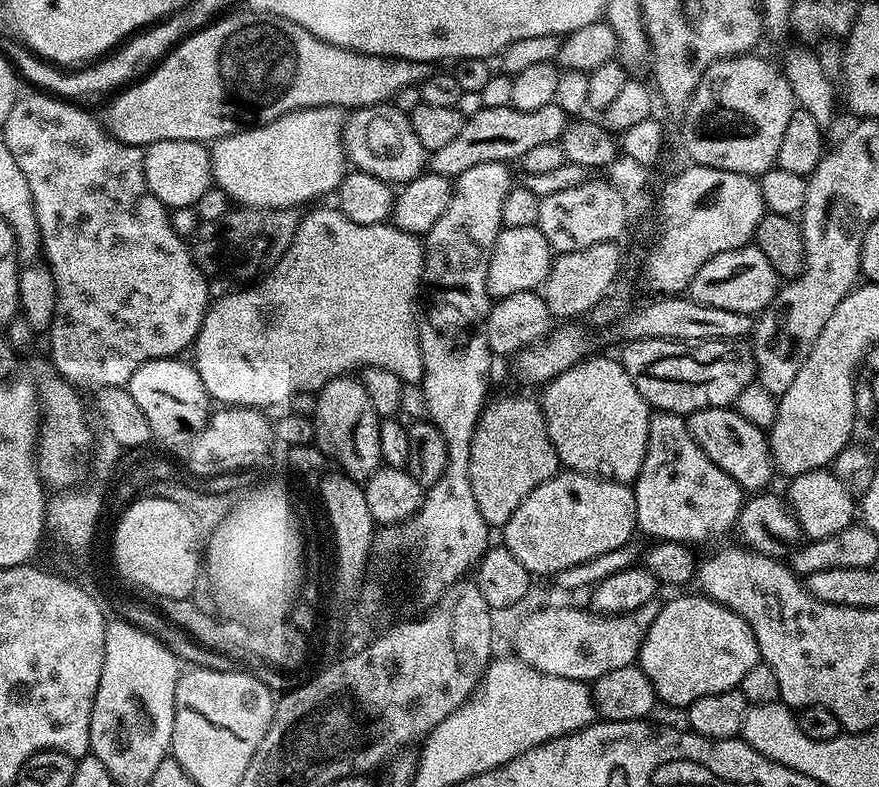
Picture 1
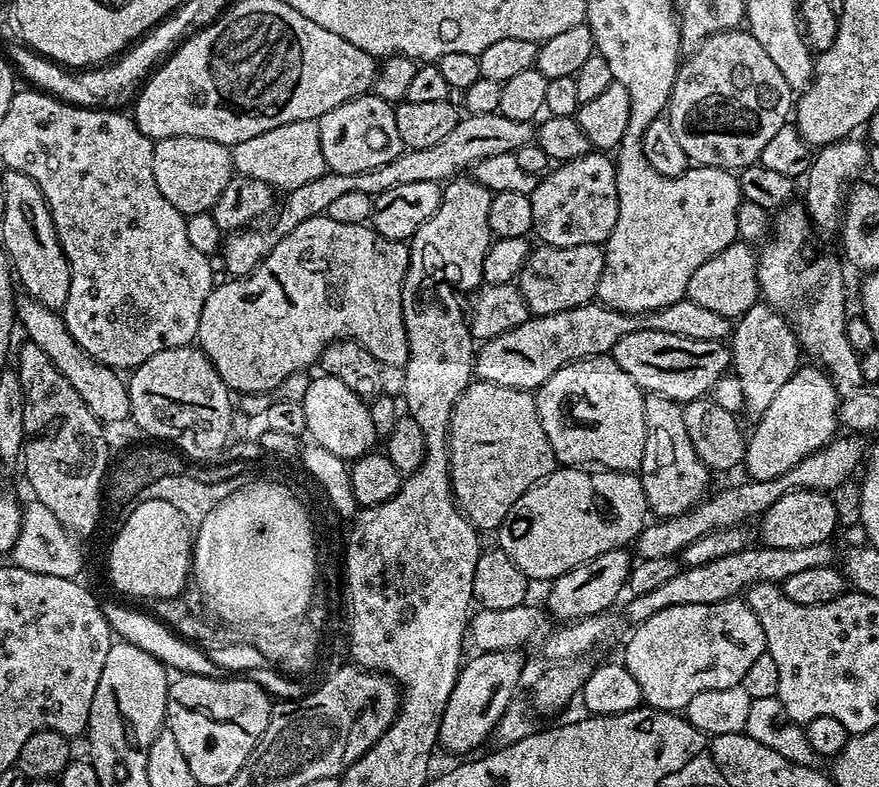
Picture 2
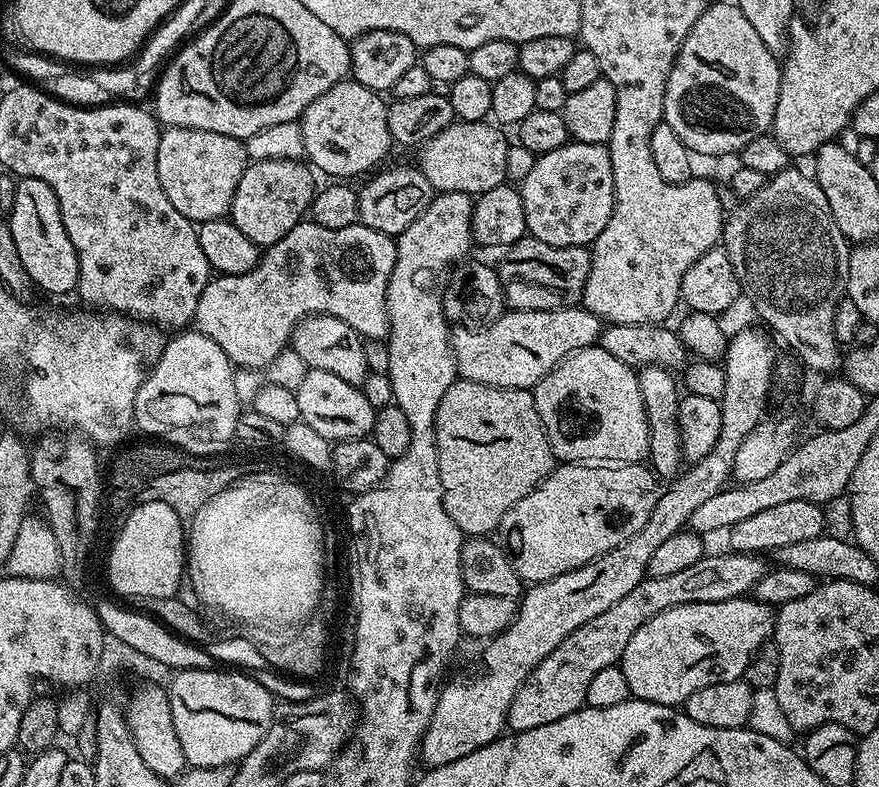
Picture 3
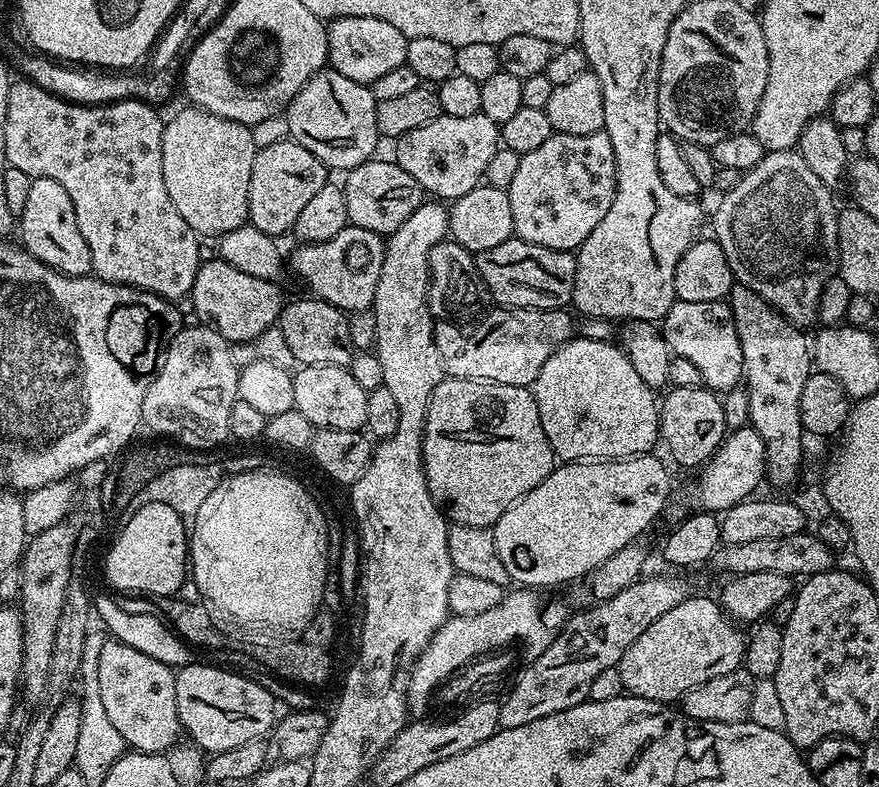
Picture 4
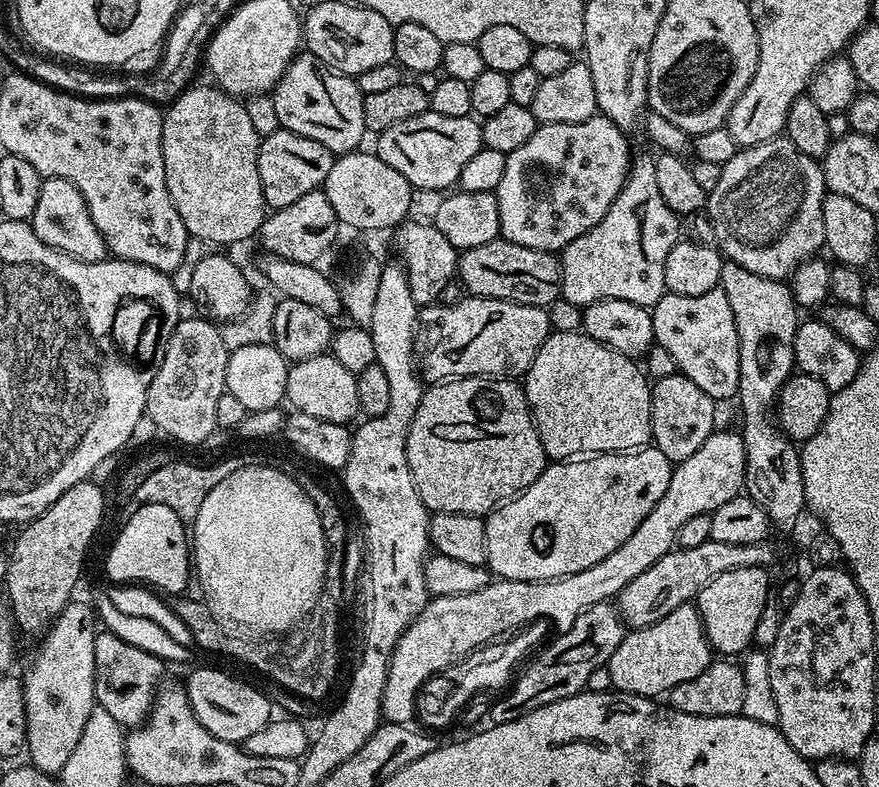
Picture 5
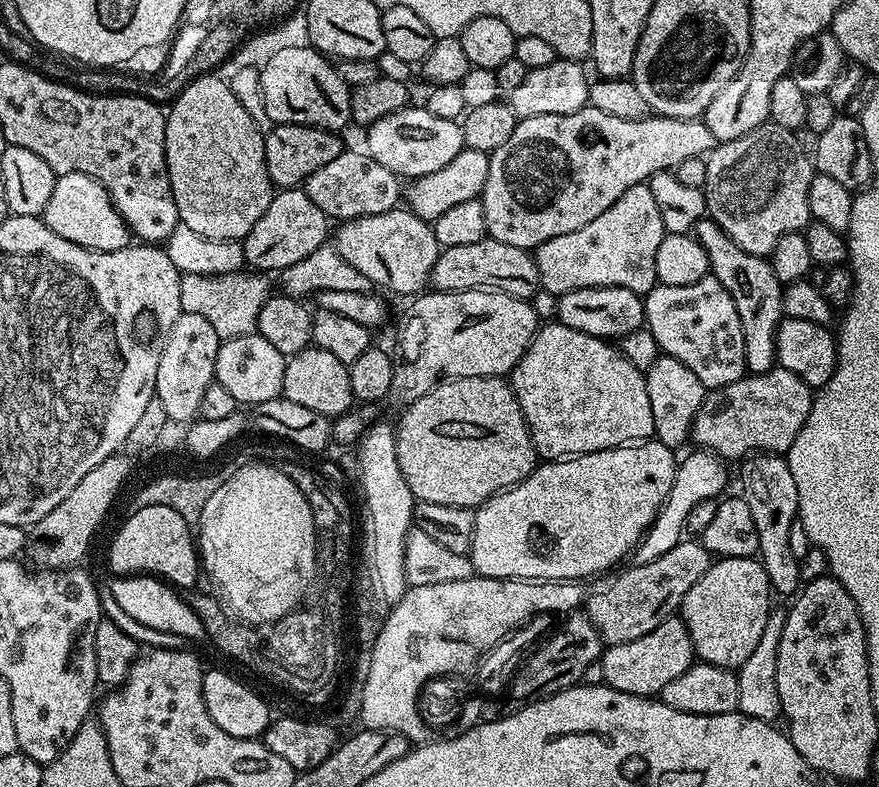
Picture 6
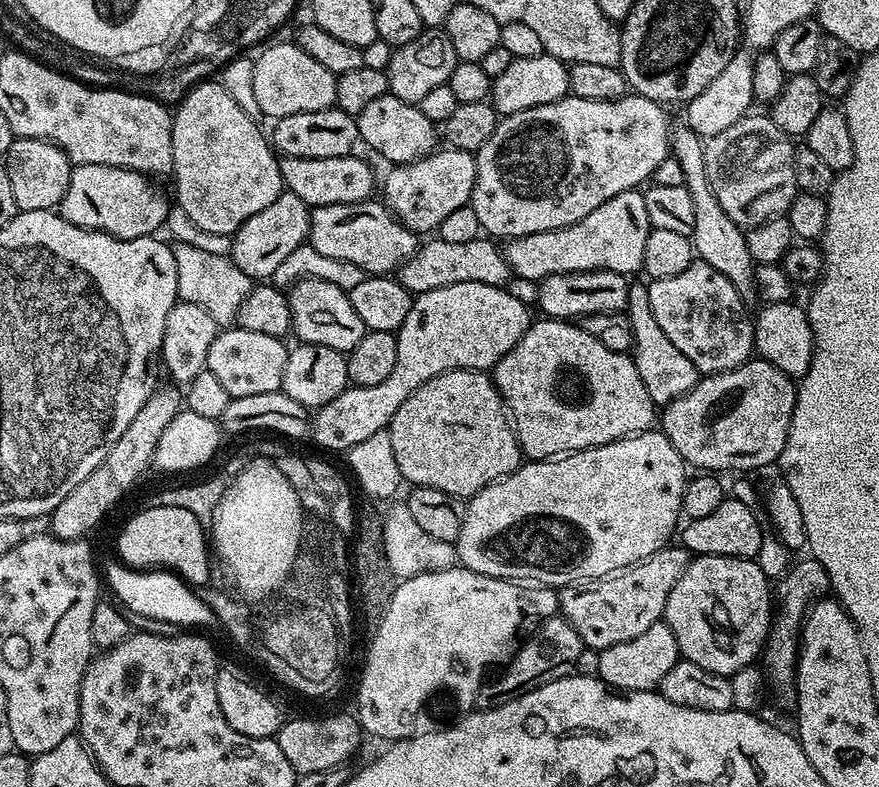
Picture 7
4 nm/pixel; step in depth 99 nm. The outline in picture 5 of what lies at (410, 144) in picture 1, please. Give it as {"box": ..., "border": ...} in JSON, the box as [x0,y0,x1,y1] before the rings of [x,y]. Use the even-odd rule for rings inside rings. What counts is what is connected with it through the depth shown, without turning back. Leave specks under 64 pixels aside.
{"box":[270,51,366,154],"border":[[[301,51],[292,59],[270,95],[280,127],[288,132],[314,138],[314,142],[322,142],[333,154],[355,152],[363,145],[360,143],[366,137],[362,118],[364,93],[353,77],[328,68],[312,52]]]}

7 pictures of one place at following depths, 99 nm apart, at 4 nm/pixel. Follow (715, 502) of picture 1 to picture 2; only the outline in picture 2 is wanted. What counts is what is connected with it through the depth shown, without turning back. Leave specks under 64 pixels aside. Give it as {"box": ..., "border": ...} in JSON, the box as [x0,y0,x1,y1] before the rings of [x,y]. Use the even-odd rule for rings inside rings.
{"box":[638,392,710,518],"border":[[[650,392],[644,397],[644,413],[648,441],[638,475],[646,494],[649,513],[653,517],[663,518],[688,512],[704,500],[709,491],[710,470],[700,461],[694,450],[694,442],[690,442],[690,434],[686,434],[686,421],[682,418],[684,405],[662,394]]]}

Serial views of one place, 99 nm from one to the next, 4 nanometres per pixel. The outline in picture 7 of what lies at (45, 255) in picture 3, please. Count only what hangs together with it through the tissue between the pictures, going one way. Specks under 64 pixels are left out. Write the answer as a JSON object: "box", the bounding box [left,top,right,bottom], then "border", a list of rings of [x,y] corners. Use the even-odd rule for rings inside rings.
{"box":[58,165,170,240],"border":[[[75,165],[58,211],[74,226],[105,232],[119,240],[151,236],[165,227],[170,200],[164,197],[162,189],[155,188],[148,180],[151,179],[145,173],[125,168]]]}

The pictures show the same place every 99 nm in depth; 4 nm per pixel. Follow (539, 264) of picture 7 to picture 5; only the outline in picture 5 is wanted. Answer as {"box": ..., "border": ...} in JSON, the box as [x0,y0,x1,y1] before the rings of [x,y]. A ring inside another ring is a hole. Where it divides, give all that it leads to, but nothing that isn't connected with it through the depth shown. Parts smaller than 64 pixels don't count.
{"box":[559,155,681,310],"border":[[[637,155],[628,173],[628,181],[618,198],[614,198],[610,210],[606,210],[602,222],[595,224],[586,234],[574,238],[574,242],[567,244],[564,251],[559,253],[560,296],[581,306],[599,300],[621,300],[651,310],[666,293],[666,254],[670,254],[672,247],[681,239],[680,224],[681,217],[670,210],[670,206],[666,206],[666,201],[658,190],[653,157]]]}

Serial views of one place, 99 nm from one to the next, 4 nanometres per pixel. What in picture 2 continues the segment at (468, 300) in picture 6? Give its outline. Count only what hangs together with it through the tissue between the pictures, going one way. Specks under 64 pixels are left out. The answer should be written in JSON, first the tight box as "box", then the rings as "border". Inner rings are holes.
{"box":[474,298,730,390],"border":[[[687,298],[656,312],[643,314],[619,312],[606,308],[599,302],[593,302],[562,310],[558,314],[532,316],[522,322],[522,326],[514,326],[514,330],[498,334],[498,338],[483,341],[476,354],[474,372],[479,379],[494,382],[498,386],[535,390],[544,385],[550,374],[562,370],[562,366],[591,356],[607,356],[618,338],[623,338],[625,334],[634,334],[634,330],[643,328],[699,340],[727,341],[730,336],[729,317],[714,314],[714,310],[706,310],[706,306],[698,306],[698,302]]]}

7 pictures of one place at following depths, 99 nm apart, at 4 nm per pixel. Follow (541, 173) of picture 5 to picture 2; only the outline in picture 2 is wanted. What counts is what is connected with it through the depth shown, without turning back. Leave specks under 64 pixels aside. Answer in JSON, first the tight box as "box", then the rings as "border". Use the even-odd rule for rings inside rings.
{"box":[530,150,618,248],"border":[[[593,150],[582,158],[557,163],[537,179],[530,196],[530,211],[534,214],[532,232],[540,244],[555,248],[603,245],[614,230],[614,222],[618,222],[618,182],[613,157]]]}

